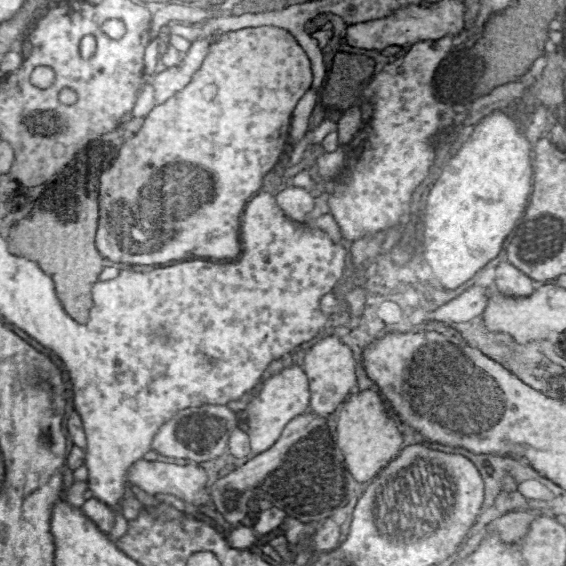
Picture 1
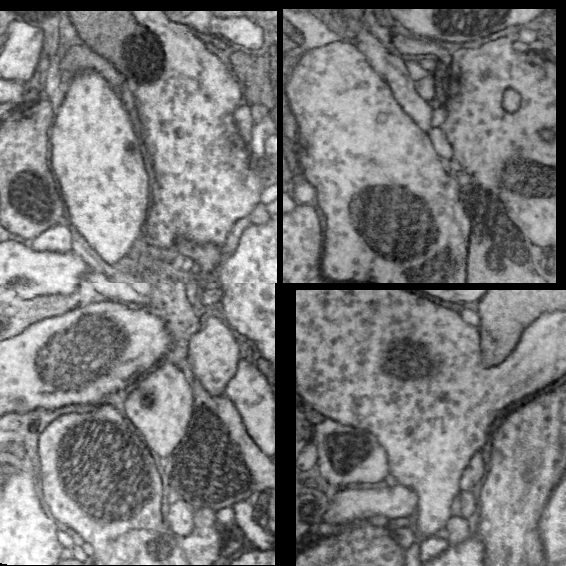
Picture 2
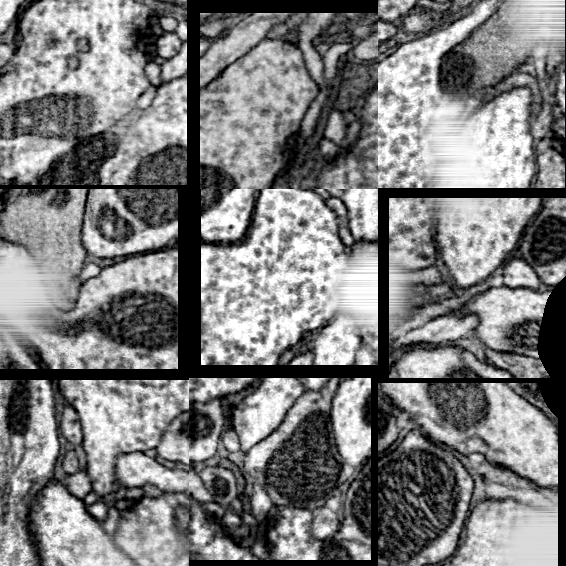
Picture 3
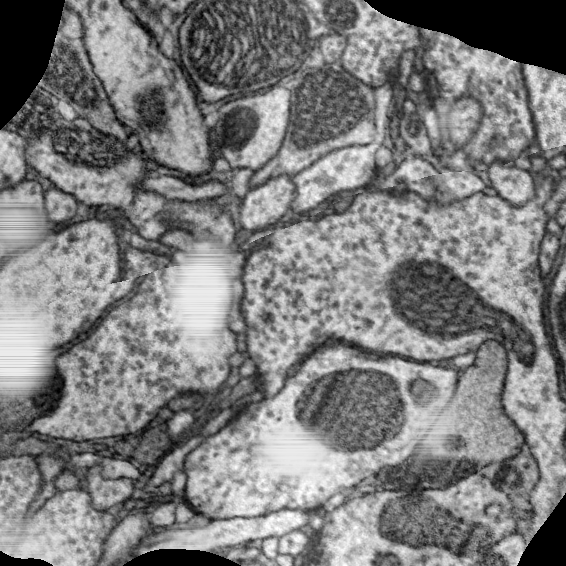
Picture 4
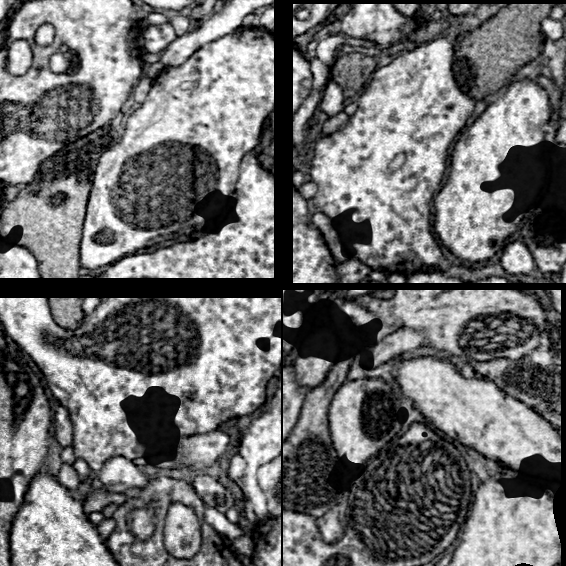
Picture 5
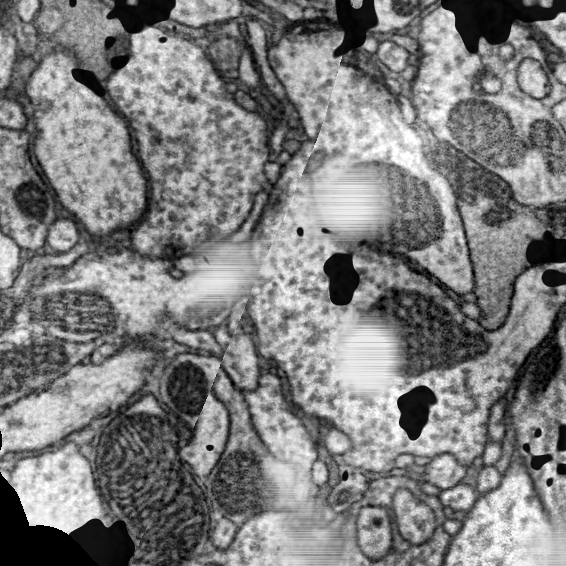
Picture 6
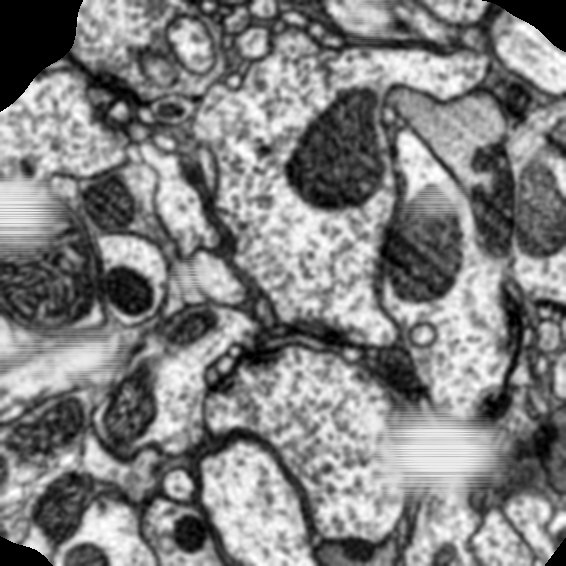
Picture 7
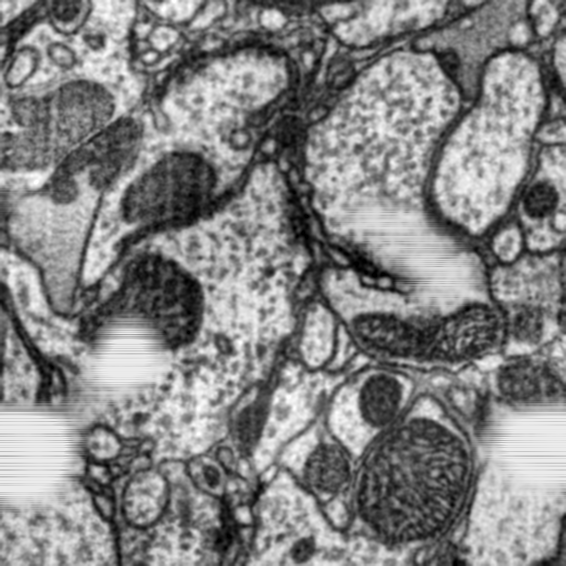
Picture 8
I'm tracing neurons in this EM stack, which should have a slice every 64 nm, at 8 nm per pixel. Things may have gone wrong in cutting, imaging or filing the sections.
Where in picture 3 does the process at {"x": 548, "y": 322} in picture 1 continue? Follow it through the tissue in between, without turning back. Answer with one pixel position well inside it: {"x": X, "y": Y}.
{"x": 501, "y": 312}

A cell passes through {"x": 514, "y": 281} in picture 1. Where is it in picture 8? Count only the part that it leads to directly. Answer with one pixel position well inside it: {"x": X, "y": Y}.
{"x": 508, "y": 245}

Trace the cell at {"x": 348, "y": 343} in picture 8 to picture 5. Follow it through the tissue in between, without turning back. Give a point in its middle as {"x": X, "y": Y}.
{"x": 303, "y": 473}

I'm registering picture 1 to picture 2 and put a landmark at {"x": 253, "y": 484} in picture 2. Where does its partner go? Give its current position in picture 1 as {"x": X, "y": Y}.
{"x": 264, "y": 486}

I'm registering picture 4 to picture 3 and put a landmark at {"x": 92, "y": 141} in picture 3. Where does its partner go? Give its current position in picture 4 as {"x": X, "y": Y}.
{"x": 404, "y": 487}

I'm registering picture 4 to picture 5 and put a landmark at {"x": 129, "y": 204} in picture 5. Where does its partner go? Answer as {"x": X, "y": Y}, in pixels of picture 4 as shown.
{"x": 392, "y": 409}

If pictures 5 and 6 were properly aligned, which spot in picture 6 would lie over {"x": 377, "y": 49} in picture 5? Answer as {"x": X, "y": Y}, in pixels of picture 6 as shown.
{"x": 202, "y": 31}

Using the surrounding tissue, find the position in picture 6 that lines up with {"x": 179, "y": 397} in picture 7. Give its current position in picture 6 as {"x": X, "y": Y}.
{"x": 133, "y": 283}

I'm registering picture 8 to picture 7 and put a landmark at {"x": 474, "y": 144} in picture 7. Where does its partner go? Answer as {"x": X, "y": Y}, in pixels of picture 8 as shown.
{"x": 57, "y": 213}

